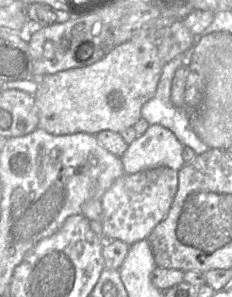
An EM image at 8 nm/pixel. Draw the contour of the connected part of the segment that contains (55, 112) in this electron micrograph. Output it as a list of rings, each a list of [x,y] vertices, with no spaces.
[[[139,31],[130,40],[115,46],[108,54],[106,54],[101,60],[85,67],[72,68],[64,71],[57,72],[55,74],[44,75],[40,78],[38,88],[34,94],[36,106],[38,108],[39,123],[38,127],[53,135],[70,135],[74,133],[84,132],[95,135],[103,130],[110,130],[113,132],[120,132],[128,127],[133,126],[141,118],[141,108],[149,99],[154,96],[157,88],[158,81],[160,79],[162,67],[165,63],[161,60],[158,54],[158,47],[154,45],[147,38],[149,31]]]

